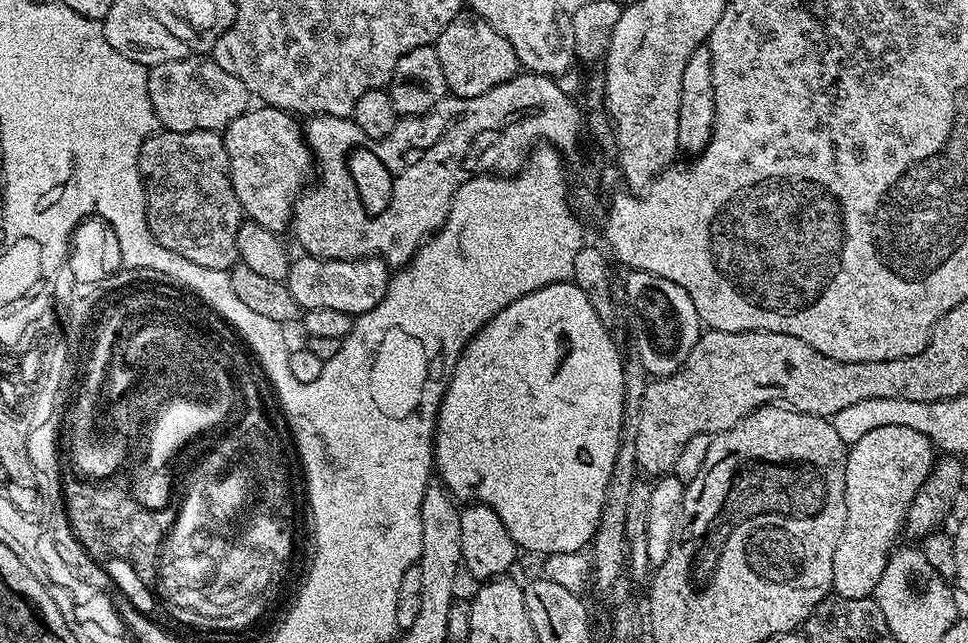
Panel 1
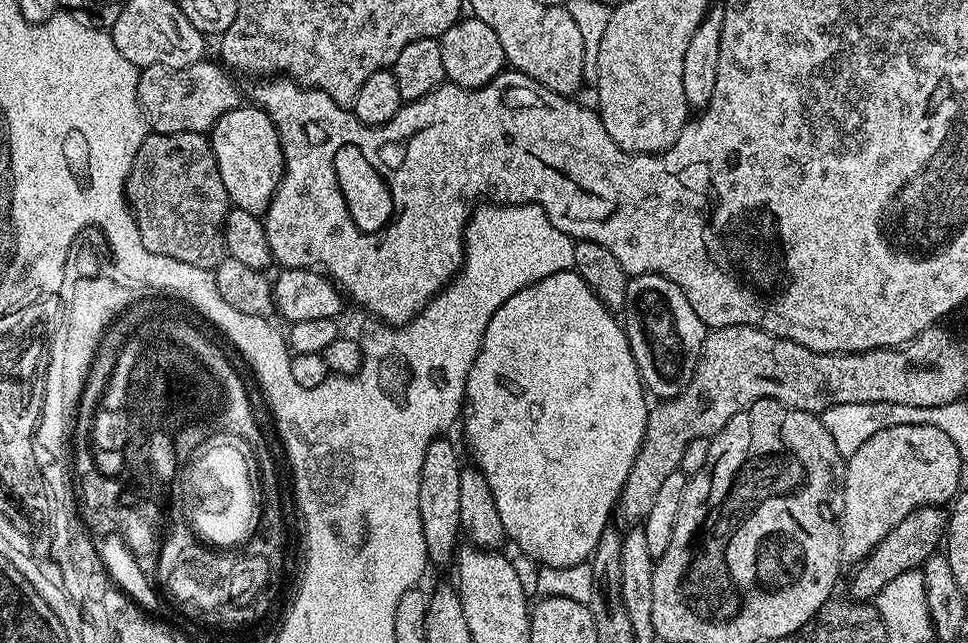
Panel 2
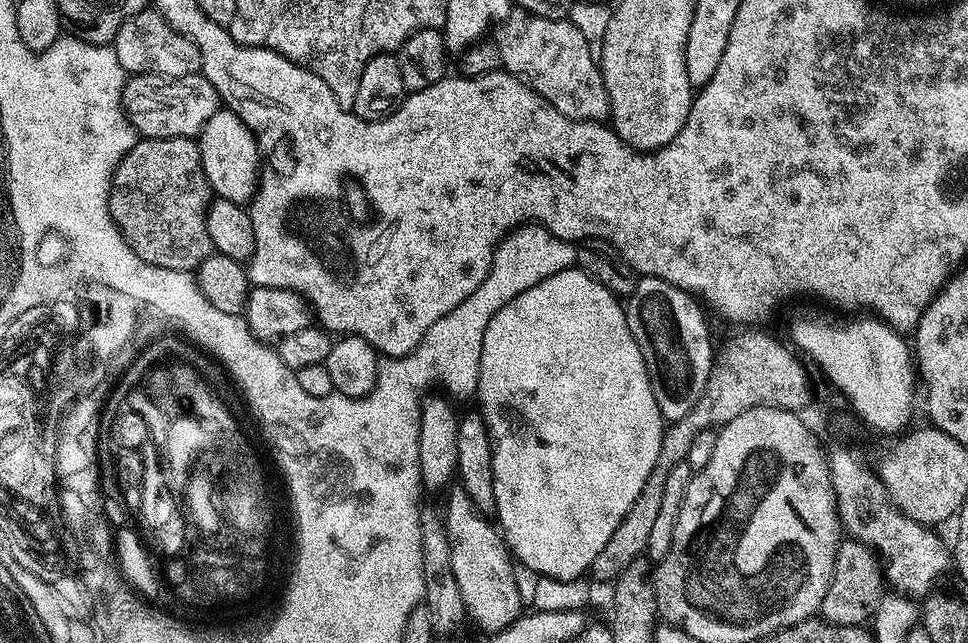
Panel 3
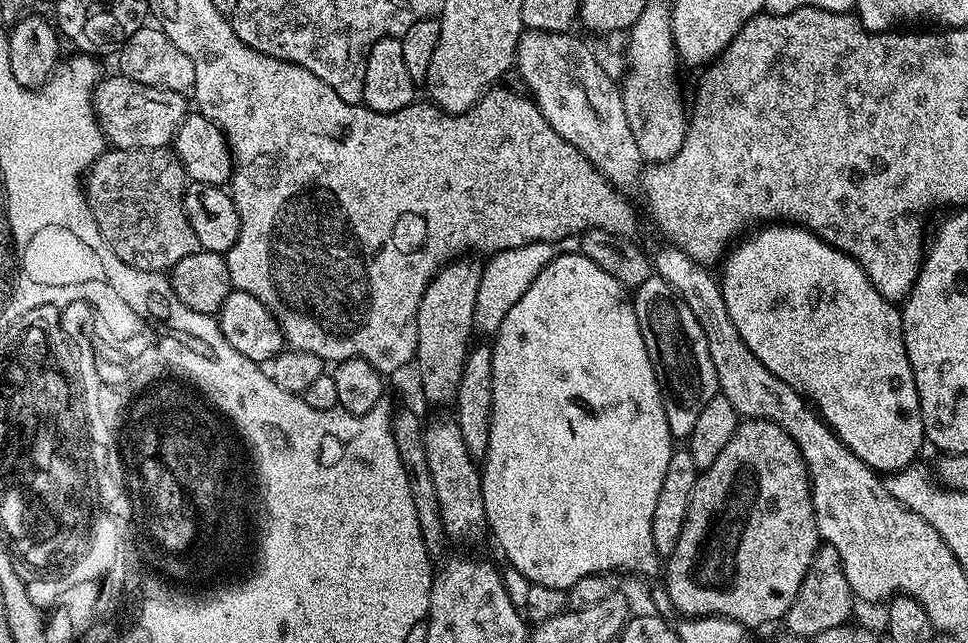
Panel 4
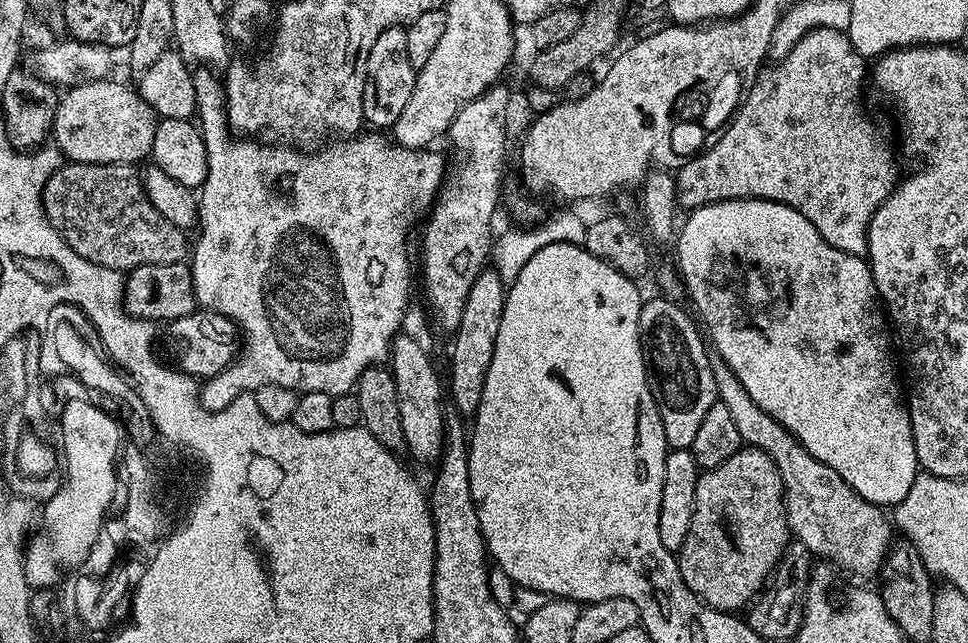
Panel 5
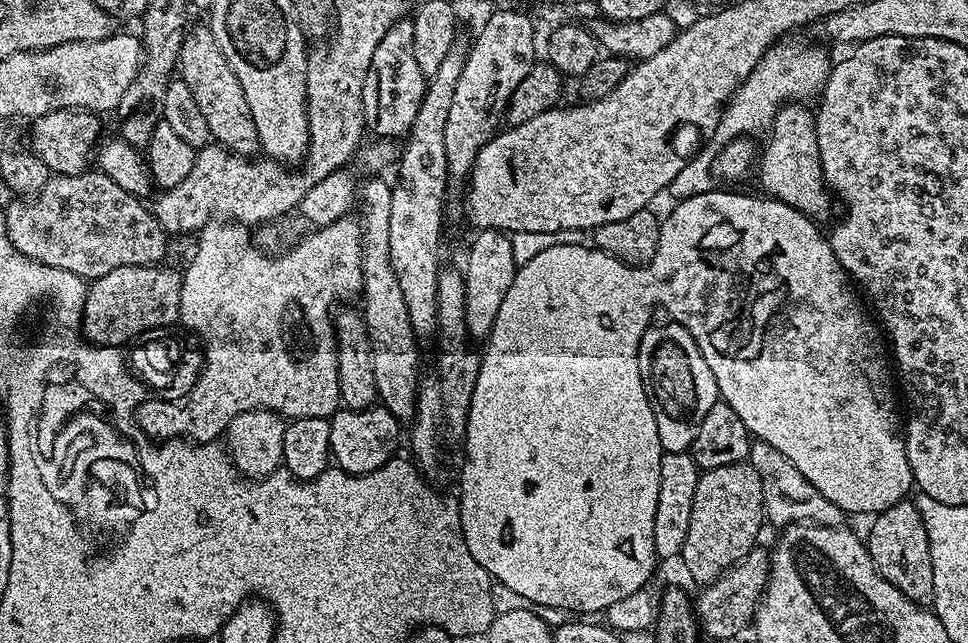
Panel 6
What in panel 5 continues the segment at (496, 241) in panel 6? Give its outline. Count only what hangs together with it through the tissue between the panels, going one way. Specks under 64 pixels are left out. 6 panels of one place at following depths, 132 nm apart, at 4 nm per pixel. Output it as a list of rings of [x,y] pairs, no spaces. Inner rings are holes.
[[[485,270],[474,278],[466,306],[462,306],[462,318],[458,322],[452,340],[452,357],[449,358],[446,384],[452,387],[452,400],[455,411],[461,417],[471,417],[482,402],[482,390],[486,386],[486,370],[494,358],[494,342],[498,338],[498,325],[502,322],[502,310],[506,285],[494,270]]]

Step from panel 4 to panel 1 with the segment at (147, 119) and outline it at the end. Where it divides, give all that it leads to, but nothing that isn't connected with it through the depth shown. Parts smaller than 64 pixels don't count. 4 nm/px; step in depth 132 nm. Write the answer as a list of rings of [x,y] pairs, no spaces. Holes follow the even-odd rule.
[[[193,54],[148,68],[148,93],[161,129],[169,132],[214,132],[227,128],[234,118],[249,111],[254,97],[246,82],[234,78],[234,74],[222,70],[216,60],[204,56]]]

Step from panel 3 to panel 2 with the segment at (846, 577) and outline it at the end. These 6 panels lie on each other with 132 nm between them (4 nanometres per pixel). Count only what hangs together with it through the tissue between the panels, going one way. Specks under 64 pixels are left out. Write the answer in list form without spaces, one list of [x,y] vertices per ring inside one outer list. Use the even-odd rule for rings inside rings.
[[[918,506],[910,514],[906,514],[906,518],[902,518],[902,522],[898,522],[898,526],[894,526],[894,530],[890,530],[890,534],[886,534],[886,538],[882,538],[878,546],[874,546],[872,553],[855,565],[851,599],[861,602],[875,601],[886,582],[898,578],[898,574],[903,572],[919,569],[926,562],[926,558],[937,555],[939,548],[936,547],[939,544],[941,547],[946,540],[948,518],[949,513],[940,506]]]

